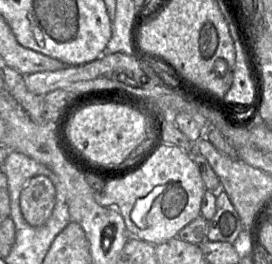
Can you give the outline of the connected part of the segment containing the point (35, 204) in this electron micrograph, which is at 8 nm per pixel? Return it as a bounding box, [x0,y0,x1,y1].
[20,175,56,227]

